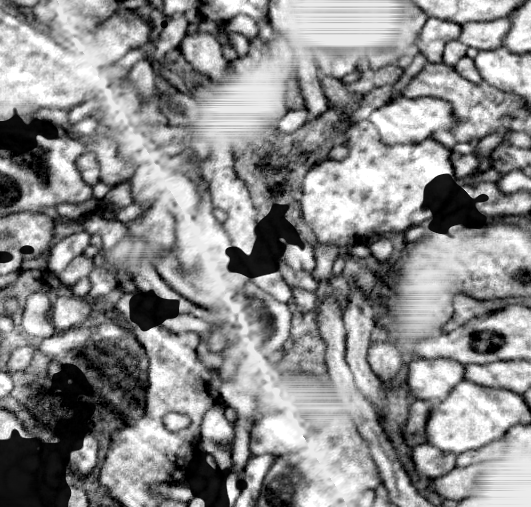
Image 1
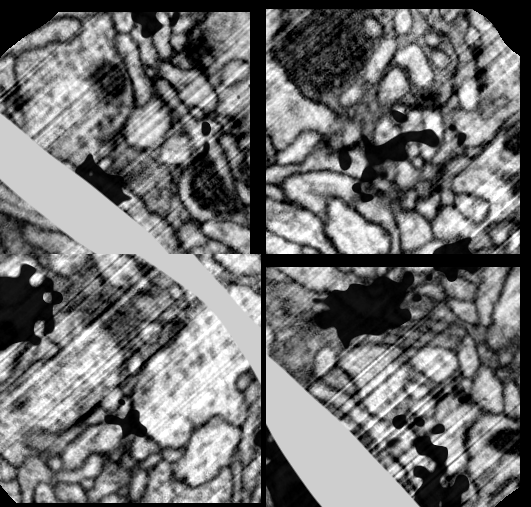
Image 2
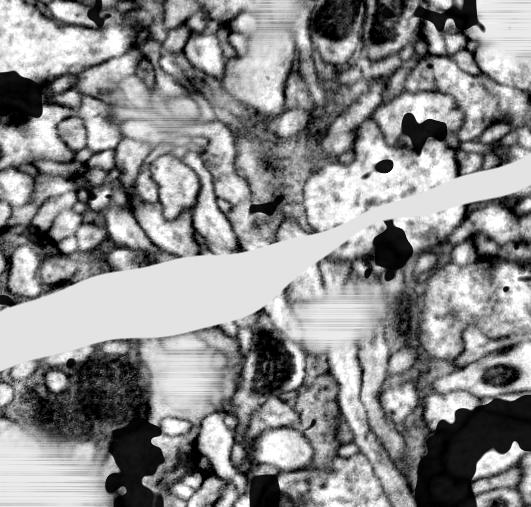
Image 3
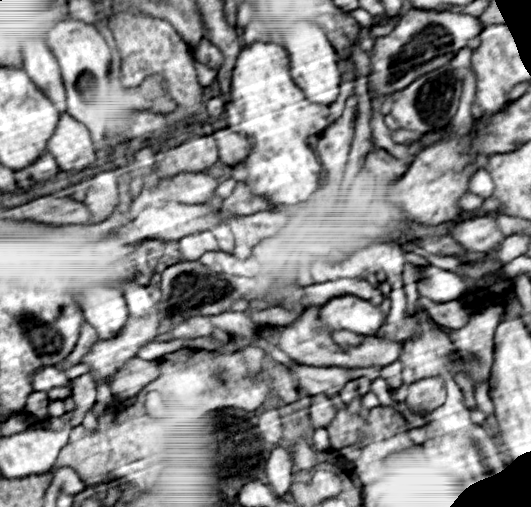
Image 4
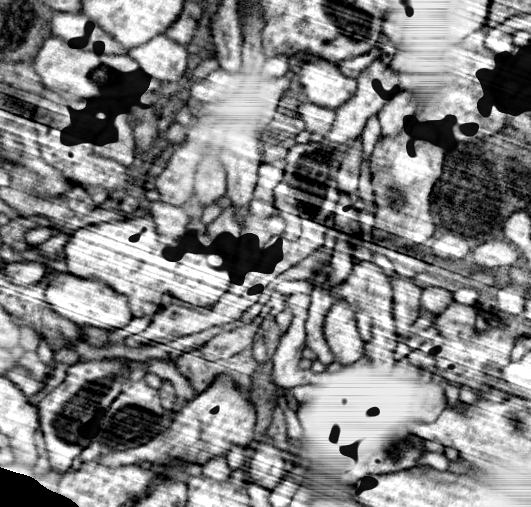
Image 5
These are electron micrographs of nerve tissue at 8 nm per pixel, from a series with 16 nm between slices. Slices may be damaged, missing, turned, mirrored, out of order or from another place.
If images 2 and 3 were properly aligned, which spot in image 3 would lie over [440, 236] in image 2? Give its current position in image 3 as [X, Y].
[117, 133]

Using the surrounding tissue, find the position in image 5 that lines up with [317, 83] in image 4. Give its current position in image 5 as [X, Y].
[110, 307]

